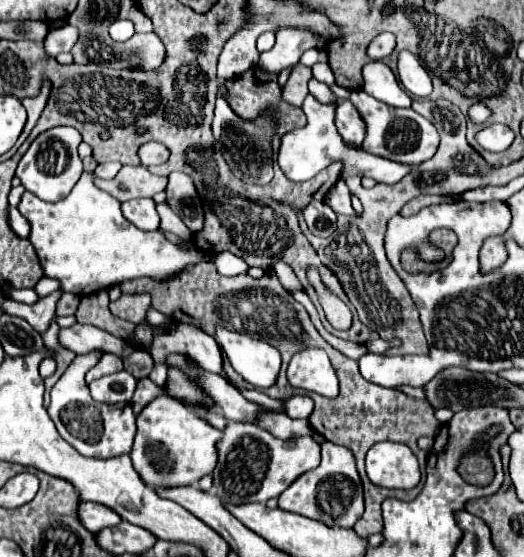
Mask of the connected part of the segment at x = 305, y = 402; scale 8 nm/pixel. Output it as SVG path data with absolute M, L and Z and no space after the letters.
M295 395L285 401L285 413L292 419L308 419L313 411L313 401L305 395Z

